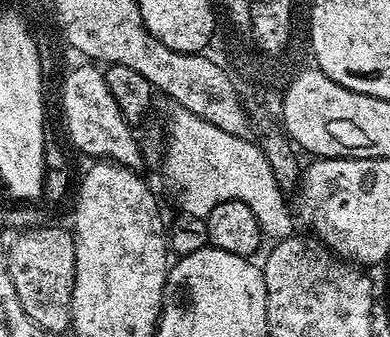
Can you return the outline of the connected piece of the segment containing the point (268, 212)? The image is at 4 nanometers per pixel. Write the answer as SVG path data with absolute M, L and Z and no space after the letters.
M176 105L170 108L163 135L163 158L159 166L165 170L165 183L173 190L180 210L204 220L215 205L224 199L234 199L243 201L243 205L255 213L266 240L280 241L294 234L294 216L290 204L289 207L285 204L286 192L276 184L271 165L260 146L252 138L240 139L231 133L223 133L223 129L203 121L203 117L195 117L195 113L187 109Z

